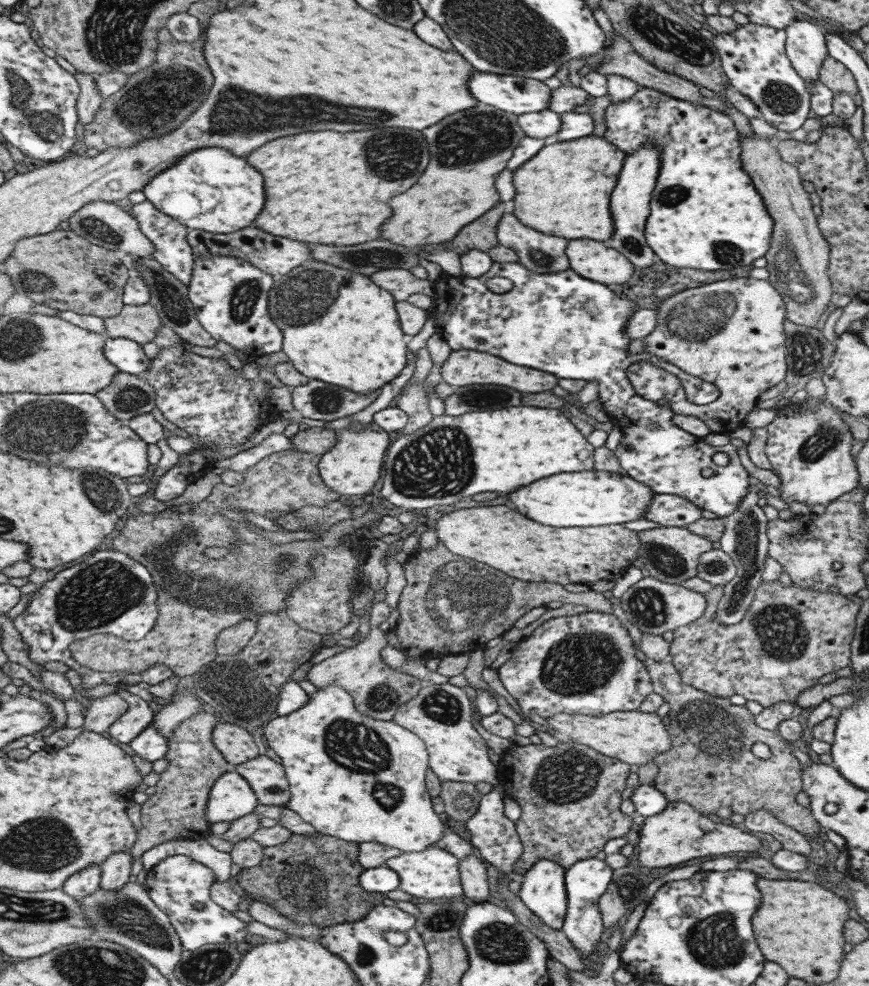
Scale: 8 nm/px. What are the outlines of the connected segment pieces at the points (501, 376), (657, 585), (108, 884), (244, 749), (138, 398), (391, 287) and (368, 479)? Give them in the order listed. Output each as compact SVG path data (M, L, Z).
M467 349L452 350L440 366L440 375L442 382L453 388L467 386L467 384L499 384L499 386L509 386L519 392L551 390L557 386L559 379L553 374L541 372L541 370L525 370L521 366L513 366L501 358L491 356L491 354Z
M642 577L629 586L619 597L619 606L625 618L641 633L660 635L667 630L674 631L685 626L703 613L706 602L701 593L683 588L680 584L667 584L653 577Z
M128 850L114 852L101 862L101 878L99 886L103 890L119 890L131 876L132 856Z
M217 723L211 732L211 743L229 765L243 764L259 756L252 736L234 724Z
M119 371L114 374L110 386L95 396L109 414L124 422L138 414L149 413L155 400L153 388L142 376Z
M399 268L381 270L369 275L369 279L373 280L373 283L381 289L389 292L395 302L406 301L407 296L413 294L423 294L433 298L433 284L426 279L417 280L408 270Z
M372 420L365 424L365 428L343 428L335 430L335 444L318 460L318 473L322 483L332 491L341 494L365 495L381 474L381 458L386 453L389 439Z

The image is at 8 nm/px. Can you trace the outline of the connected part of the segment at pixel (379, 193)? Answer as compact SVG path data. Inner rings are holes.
M375 128L347 134L293 134L287 138L265 142L261 148L253 150L245 160L263 176L265 204L261 208L261 214L257 214L257 222L253 222L255 228L283 238L297 238L299 242L351 246L375 240L379 236L379 226L391 216L387 200L407 190L419 178L429 160L429 154L427 144L423 144L423 136L417 130Z

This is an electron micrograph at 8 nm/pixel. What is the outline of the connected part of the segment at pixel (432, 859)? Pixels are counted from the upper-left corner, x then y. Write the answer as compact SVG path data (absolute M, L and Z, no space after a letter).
M427 847L419 852L401 853L399 856L388 858L384 866L393 870L398 877L398 889L415 896L437 900L462 896L462 886L457 871L458 858L437 847Z

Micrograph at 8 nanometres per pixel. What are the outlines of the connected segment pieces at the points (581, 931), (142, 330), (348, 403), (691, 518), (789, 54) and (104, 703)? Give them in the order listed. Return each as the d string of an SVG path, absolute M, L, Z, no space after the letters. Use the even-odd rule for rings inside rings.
M595 857L581 859L564 870L564 887L566 890L566 911L560 931L571 941L580 954L580 960L590 960L589 954L595 950L597 942L603 942L600 935L603 930L601 913L598 909L598 898L611 883L611 870L603 860Z
M122 305L121 311L111 318L103 319L103 332L109 338L127 338L139 346L151 342L161 322L153 306Z
M309 379L309 383L305 386L293 388L291 406L303 418L327 422L363 410L377 398L380 390L377 389L367 395L359 395L341 386Z
M653 493L646 506L644 519L657 522L663 527L685 528L700 517L700 510L680 496Z
M797 20L784 29L784 52L793 70L804 80L807 91L810 82L818 80L823 59L828 55L824 31L809 21Z
M115 692L93 699L84 711L82 727L85 731L106 735L109 725L125 709L126 702Z

